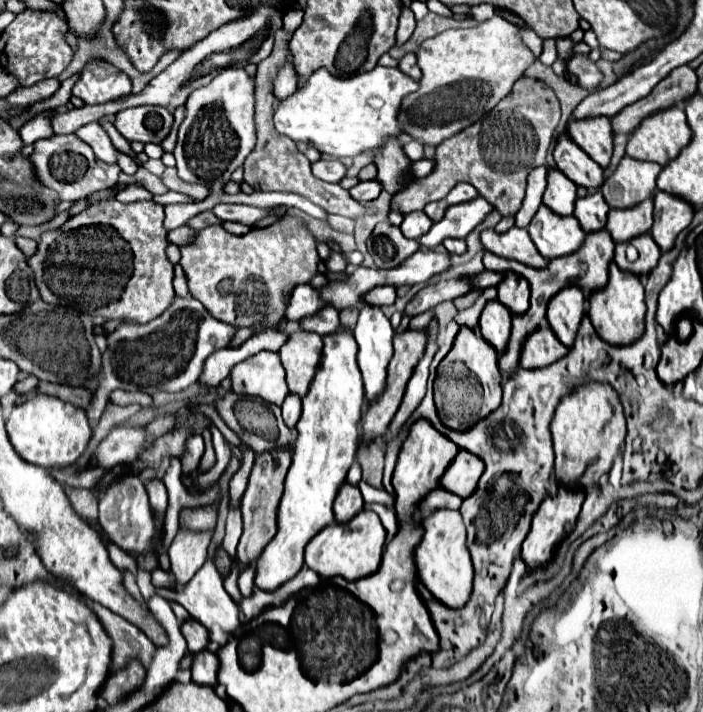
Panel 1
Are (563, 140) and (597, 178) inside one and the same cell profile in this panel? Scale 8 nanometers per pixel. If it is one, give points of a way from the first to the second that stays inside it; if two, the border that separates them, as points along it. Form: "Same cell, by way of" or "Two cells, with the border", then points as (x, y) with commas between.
Same cell, by way of (597, 177)

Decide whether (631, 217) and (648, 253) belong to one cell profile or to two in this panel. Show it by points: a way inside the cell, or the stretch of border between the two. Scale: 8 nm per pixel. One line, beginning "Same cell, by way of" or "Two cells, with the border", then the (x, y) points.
Two cells, with the border (615, 244), (620, 242), (629, 242), (632, 238), (637, 238), (637, 235), (642, 235), (646, 232), (650, 232)

